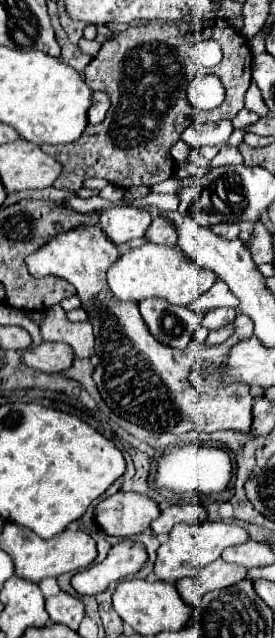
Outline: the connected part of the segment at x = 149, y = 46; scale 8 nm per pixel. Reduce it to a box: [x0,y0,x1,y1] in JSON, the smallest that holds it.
[41,22,253,192]

